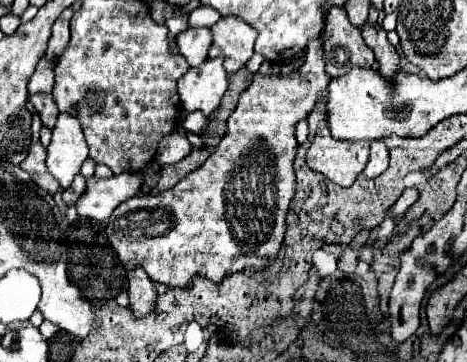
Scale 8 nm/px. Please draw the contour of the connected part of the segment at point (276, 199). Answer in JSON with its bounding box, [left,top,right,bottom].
[107,40,331,286]

